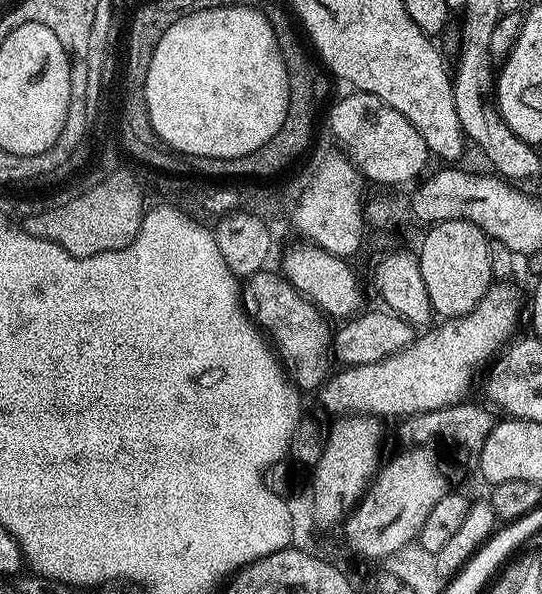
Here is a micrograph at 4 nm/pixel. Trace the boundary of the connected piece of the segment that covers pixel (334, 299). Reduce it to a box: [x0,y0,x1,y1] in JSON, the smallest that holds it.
[281,241,359,321]

